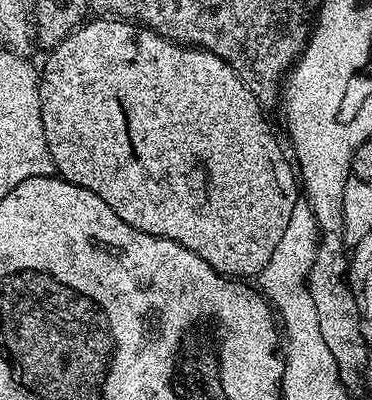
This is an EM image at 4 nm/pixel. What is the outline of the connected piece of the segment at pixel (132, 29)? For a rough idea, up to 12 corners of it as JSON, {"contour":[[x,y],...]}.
{"contour":[[116,17],[46,54],[56,174],[242,281],[299,201],[215,53]]}

